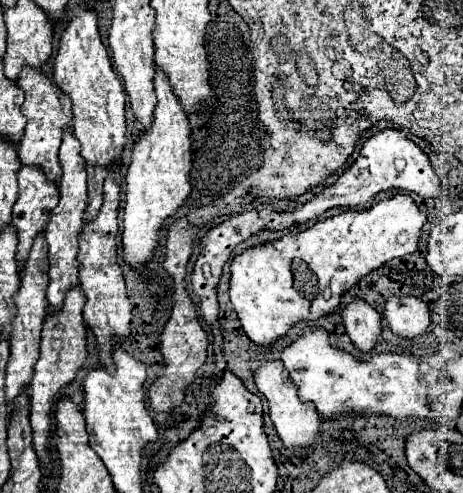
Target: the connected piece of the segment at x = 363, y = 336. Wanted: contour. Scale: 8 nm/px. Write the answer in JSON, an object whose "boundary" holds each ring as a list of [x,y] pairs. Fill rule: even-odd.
{"boundary":[[[358,296],[352,298],[352,302],[342,308],[342,322],[358,350],[368,352],[374,348],[380,336],[382,316],[368,302],[360,300]]]}

